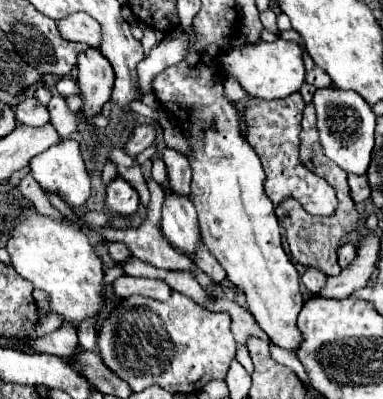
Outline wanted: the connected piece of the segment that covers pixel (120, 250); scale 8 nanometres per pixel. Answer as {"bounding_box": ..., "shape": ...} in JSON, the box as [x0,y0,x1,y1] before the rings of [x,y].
{"bounding_box":[108,242,130,262],"shape":[[[112,242],[110,248],[108,248],[108,252],[110,252],[110,256],[112,256],[116,262],[122,262],[122,260],[126,260],[126,258],[130,256],[130,250],[128,250],[124,244],[120,244],[120,242]]]}

